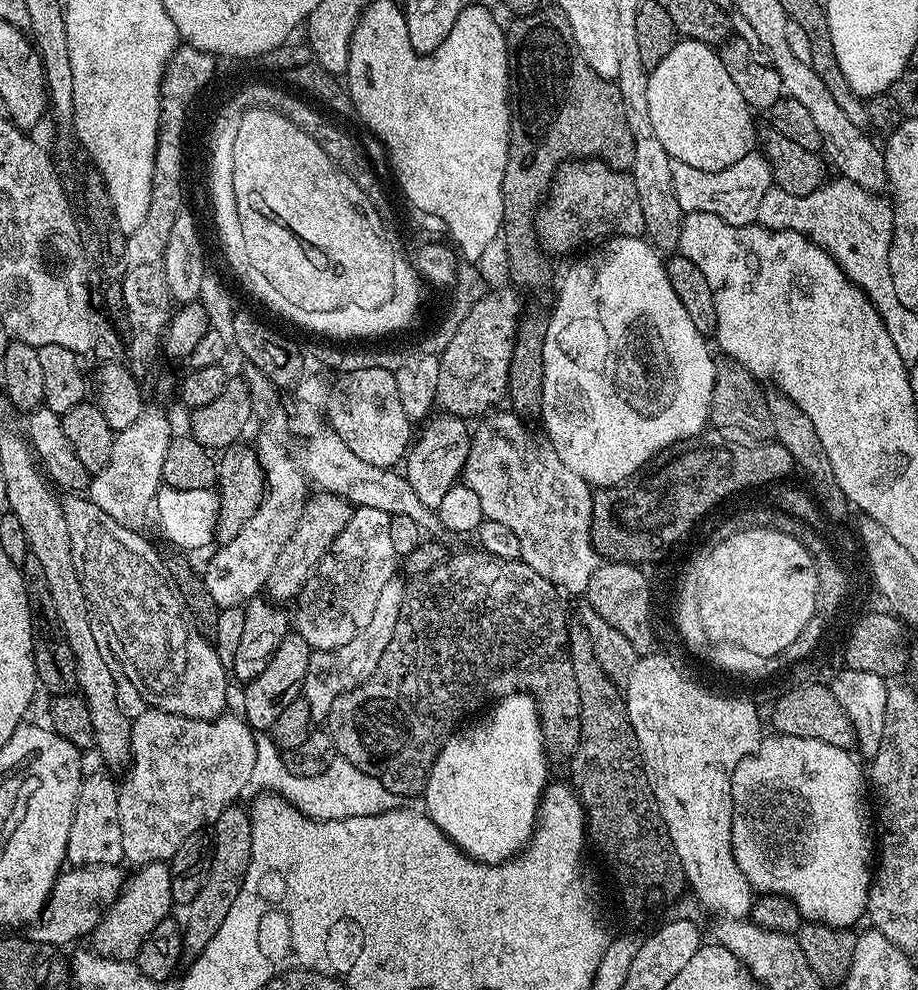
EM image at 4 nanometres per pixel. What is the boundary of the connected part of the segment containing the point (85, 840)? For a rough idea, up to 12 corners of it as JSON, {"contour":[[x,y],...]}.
{"contour":[[83,777],[67,863],[120,864],[117,781]]}

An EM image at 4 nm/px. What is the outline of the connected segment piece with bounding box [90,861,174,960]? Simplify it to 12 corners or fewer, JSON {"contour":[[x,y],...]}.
{"contour":[[142,864],[90,933],[91,947],[132,960],[173,911],[170,867]]}

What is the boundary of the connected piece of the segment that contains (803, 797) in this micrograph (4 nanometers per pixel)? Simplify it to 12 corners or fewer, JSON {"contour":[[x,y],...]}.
{"contour":[[769,735],[732,775],[732,853],[813,924],[863,921],[866,772]]}

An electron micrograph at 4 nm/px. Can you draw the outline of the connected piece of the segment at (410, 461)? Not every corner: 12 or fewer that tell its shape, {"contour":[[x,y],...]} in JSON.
{"contour":[[433,415],[402,468],[433,510],[461,479],[473,435],[465,417]]}

